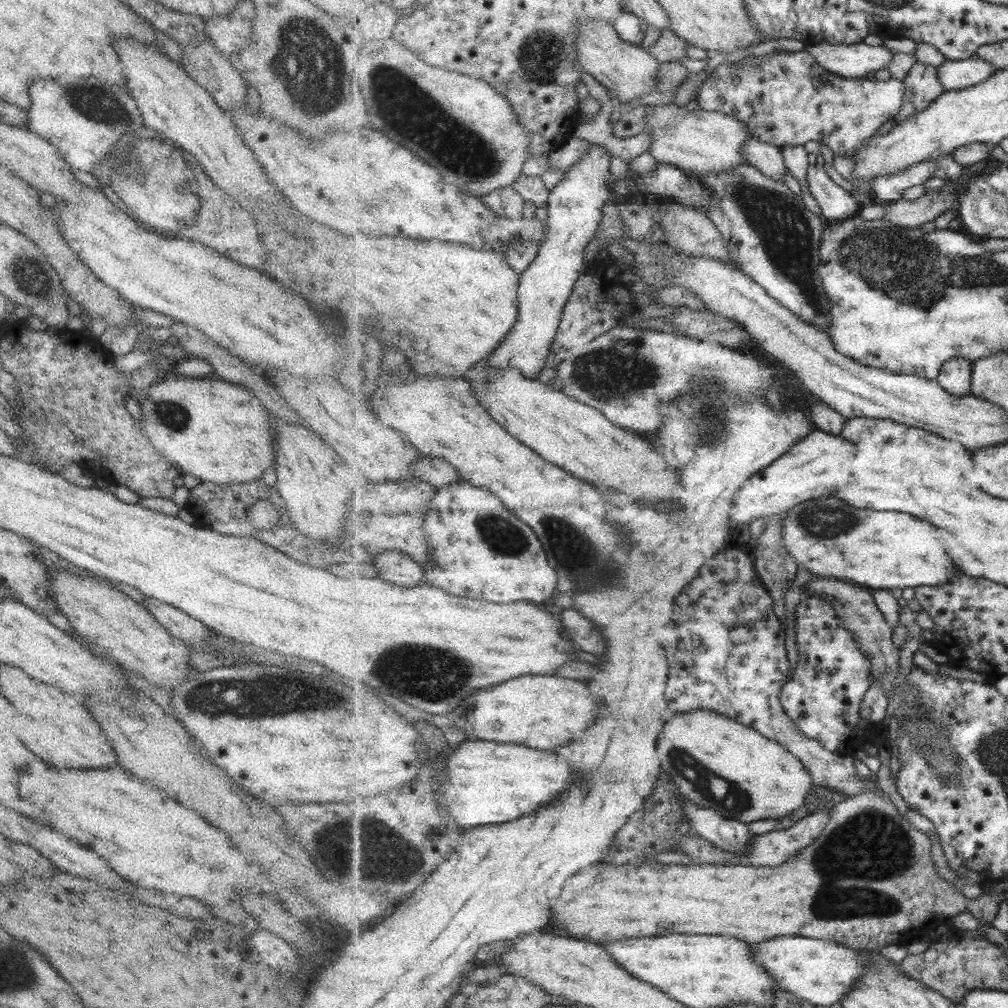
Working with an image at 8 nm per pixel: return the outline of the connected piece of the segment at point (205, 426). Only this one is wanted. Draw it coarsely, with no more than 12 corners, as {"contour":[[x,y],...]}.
{"contour":[[168,372],[138,393],[178,473],[245,484],[273,466],[269,412],[241,385]]}

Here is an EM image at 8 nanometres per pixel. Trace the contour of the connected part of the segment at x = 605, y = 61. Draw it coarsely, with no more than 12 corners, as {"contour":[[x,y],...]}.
{"contour":[[581,20],[583,70],[627,104],[657,90],[661,63],[605,20]]}

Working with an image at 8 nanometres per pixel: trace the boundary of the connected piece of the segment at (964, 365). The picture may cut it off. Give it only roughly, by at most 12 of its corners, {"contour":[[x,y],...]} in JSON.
{"contour":[[954,358],[937,380],[953,396],[973,393],[973,361]]}

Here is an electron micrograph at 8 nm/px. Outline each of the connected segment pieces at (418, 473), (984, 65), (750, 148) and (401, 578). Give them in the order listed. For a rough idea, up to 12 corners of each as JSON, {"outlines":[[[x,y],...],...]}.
{"outlines":[[[425,454],[415,479],[437,489],[463,481],[453,464]],[[979,56],[937,67],[945,91],[960,91],[997,70]],[[752,137],[743,144],[749,164],[785,180],[780,147]],[[397,550],[374,561],[379,576],[402,586],[424,584],[425,567]]]}

